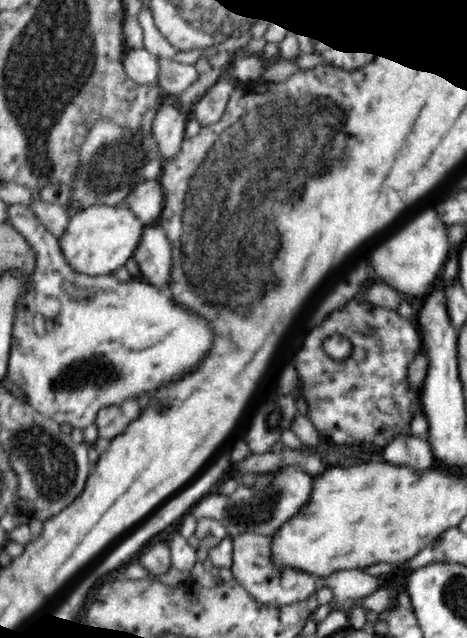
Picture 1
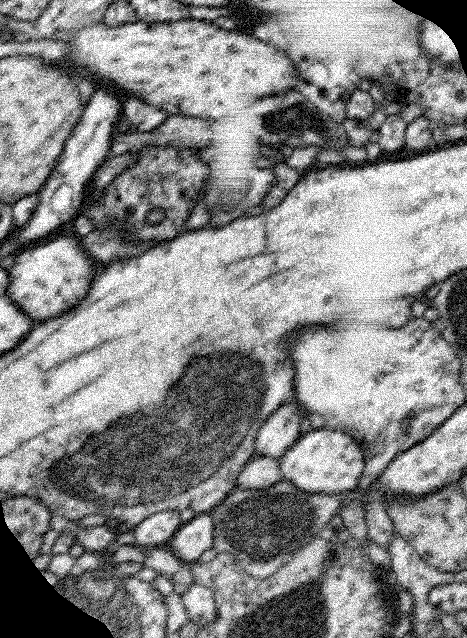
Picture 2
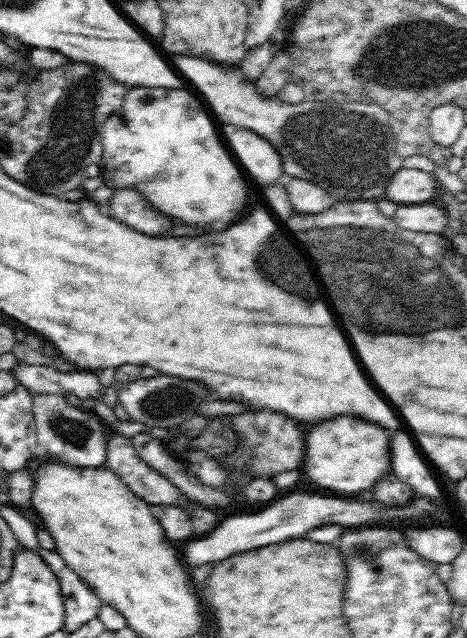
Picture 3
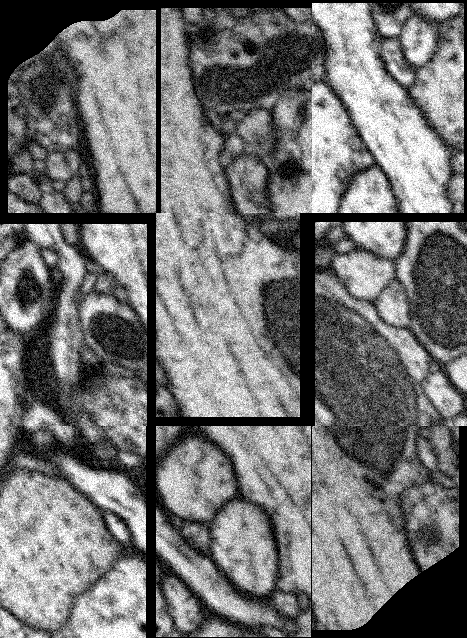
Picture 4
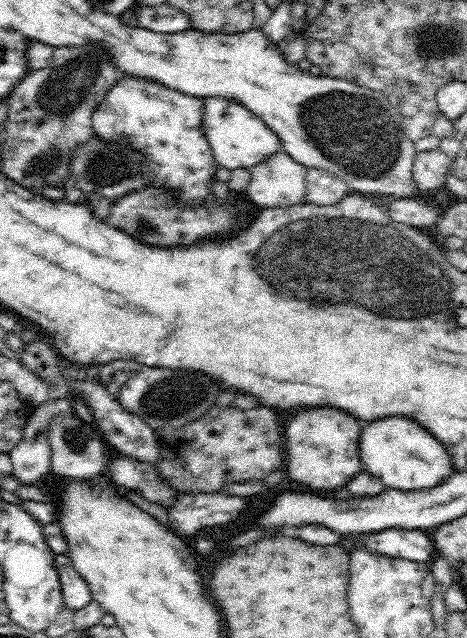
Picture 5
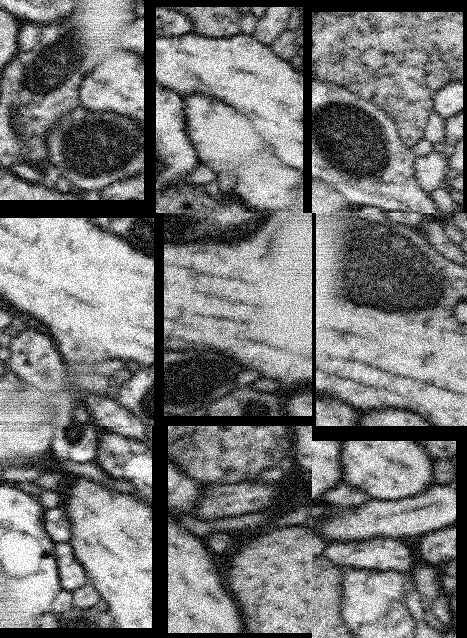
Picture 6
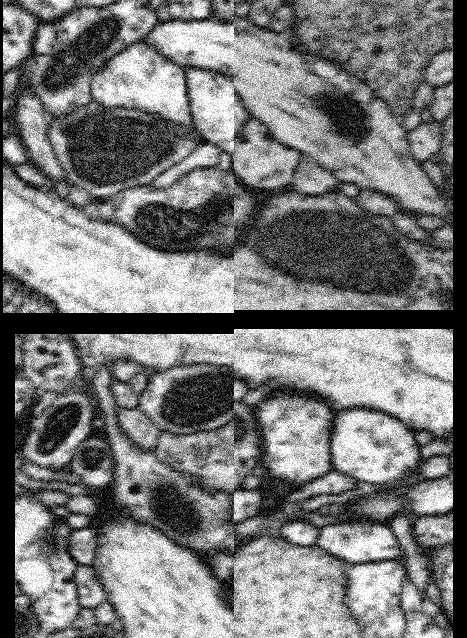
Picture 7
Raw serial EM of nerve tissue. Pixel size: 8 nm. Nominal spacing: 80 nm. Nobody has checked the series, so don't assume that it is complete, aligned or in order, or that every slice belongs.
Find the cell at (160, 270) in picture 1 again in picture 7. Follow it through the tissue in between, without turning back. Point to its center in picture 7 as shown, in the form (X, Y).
(256, 159)

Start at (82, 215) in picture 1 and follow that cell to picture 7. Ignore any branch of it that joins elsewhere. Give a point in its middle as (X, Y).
(223, 112)

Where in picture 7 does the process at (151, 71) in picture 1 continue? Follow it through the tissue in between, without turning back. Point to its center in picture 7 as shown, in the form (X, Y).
(443, 69)

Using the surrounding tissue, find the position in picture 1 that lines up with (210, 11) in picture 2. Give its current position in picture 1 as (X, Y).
(398, 569)

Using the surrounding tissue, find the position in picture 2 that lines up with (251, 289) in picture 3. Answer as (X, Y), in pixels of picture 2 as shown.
(244, 337)

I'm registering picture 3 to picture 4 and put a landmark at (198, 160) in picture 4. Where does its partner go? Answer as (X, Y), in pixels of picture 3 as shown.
(91, 232)

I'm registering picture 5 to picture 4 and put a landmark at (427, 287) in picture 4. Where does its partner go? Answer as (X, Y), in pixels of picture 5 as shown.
(331, 151)

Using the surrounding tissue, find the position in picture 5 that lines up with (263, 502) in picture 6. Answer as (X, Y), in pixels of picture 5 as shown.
(251, 508)

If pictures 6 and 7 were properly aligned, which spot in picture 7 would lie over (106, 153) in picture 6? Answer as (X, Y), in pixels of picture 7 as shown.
(121, 159)

